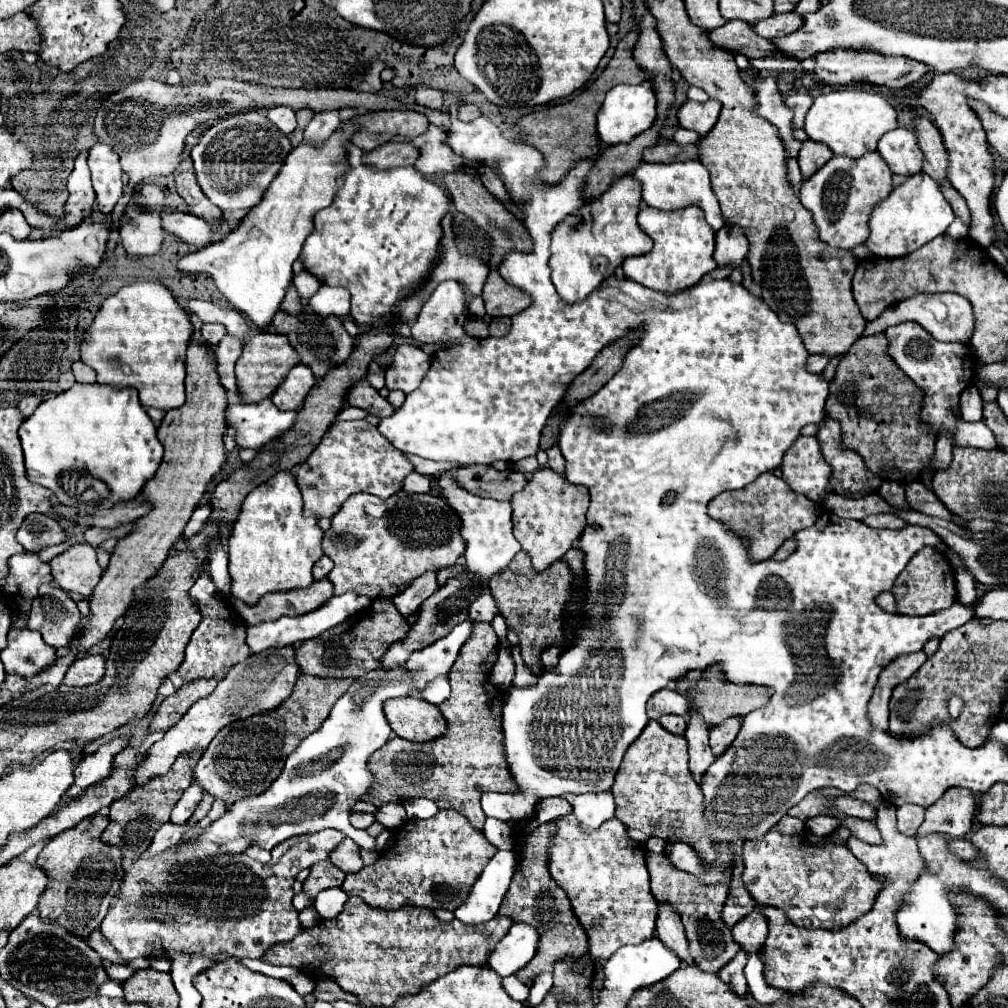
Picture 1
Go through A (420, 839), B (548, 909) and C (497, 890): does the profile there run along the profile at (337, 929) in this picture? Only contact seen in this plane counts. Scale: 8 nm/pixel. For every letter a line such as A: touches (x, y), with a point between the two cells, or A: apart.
A: touches (389, 909)
B: touches (507, 916)
C: touches (475, 924)

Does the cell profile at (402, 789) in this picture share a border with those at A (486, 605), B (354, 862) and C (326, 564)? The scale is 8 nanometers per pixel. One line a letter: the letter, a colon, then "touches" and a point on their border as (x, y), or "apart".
A: touches (482, 621)
B: apart
C: apart

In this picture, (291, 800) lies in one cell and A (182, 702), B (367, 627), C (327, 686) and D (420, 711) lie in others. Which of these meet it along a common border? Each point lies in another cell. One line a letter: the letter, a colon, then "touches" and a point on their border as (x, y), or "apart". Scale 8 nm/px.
A: apart
B: touches (364, 674)
C: touches (286, 757)
D: touches (384, 713)

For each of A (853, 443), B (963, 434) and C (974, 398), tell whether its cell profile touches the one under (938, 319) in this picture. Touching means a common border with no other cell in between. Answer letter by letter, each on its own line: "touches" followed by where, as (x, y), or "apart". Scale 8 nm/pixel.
A: touches (873, 334)
B: touches (927, 331)
C: apart

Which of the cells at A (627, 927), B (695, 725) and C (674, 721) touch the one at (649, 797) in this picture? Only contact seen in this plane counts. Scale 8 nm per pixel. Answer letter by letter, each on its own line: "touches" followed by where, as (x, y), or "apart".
A: touches (621, 821)
B: touches (688, 761)
C: touches (668, 730)

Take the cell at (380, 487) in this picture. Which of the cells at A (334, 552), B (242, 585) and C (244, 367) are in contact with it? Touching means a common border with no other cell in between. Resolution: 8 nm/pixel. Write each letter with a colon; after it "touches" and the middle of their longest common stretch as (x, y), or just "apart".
A: touches (353, 494)
B: touches (302, 497)
C: apart

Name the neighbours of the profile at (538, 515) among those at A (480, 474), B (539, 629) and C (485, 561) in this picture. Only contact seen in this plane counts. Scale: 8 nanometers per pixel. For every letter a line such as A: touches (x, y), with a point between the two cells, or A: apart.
A: touches (520, 489)
B: touches (534, 567)
C: touches (512, 526)

